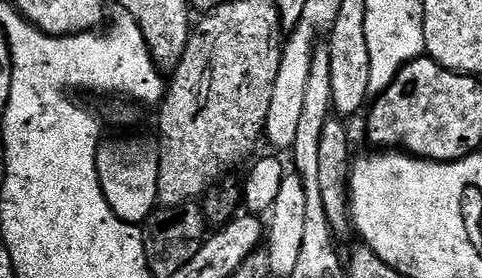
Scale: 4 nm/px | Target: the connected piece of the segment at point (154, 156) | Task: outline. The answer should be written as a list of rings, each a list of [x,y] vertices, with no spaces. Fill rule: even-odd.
[[[112,137],[101,140],[96,148],[96,170],[106,203],[131,225],[140,225],[158,208],[158,163],[160,147],[148,137]]]

